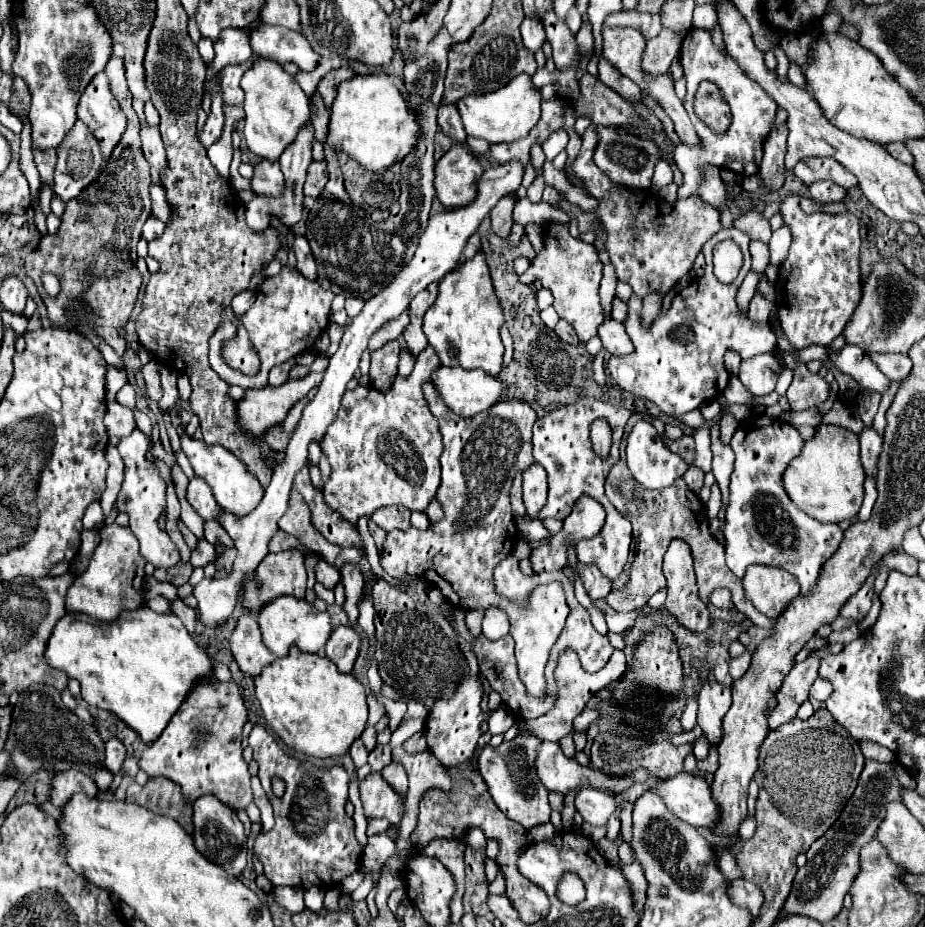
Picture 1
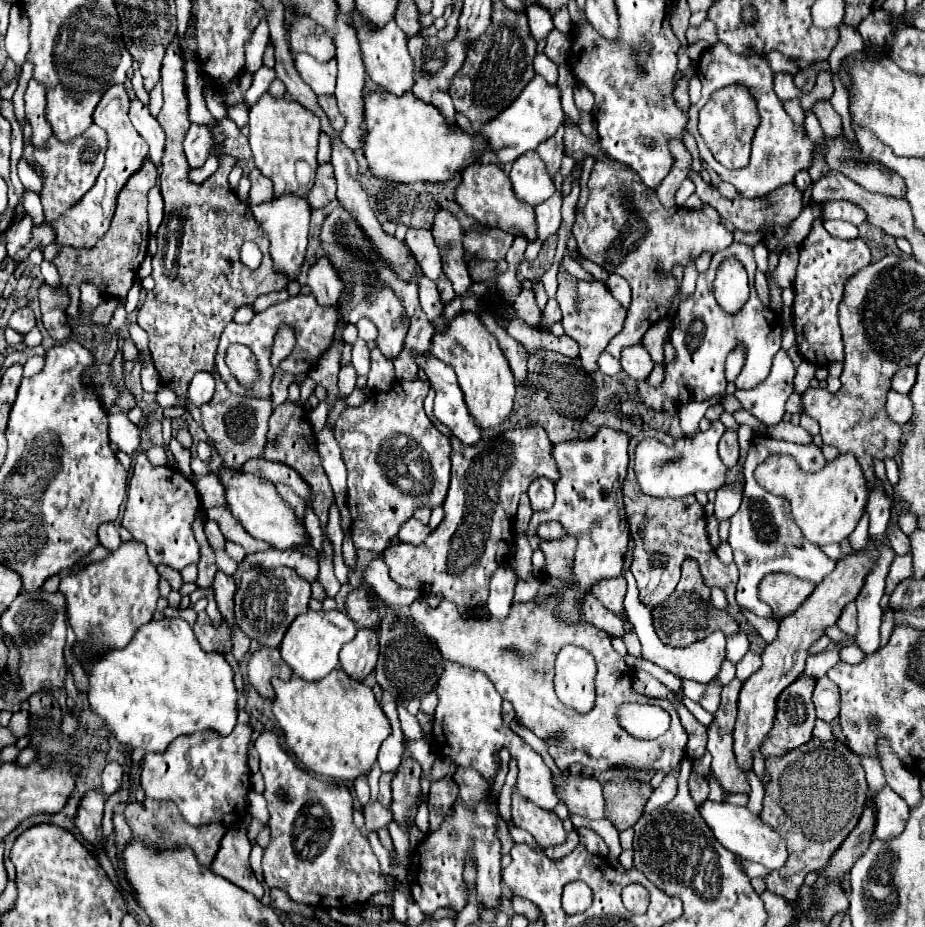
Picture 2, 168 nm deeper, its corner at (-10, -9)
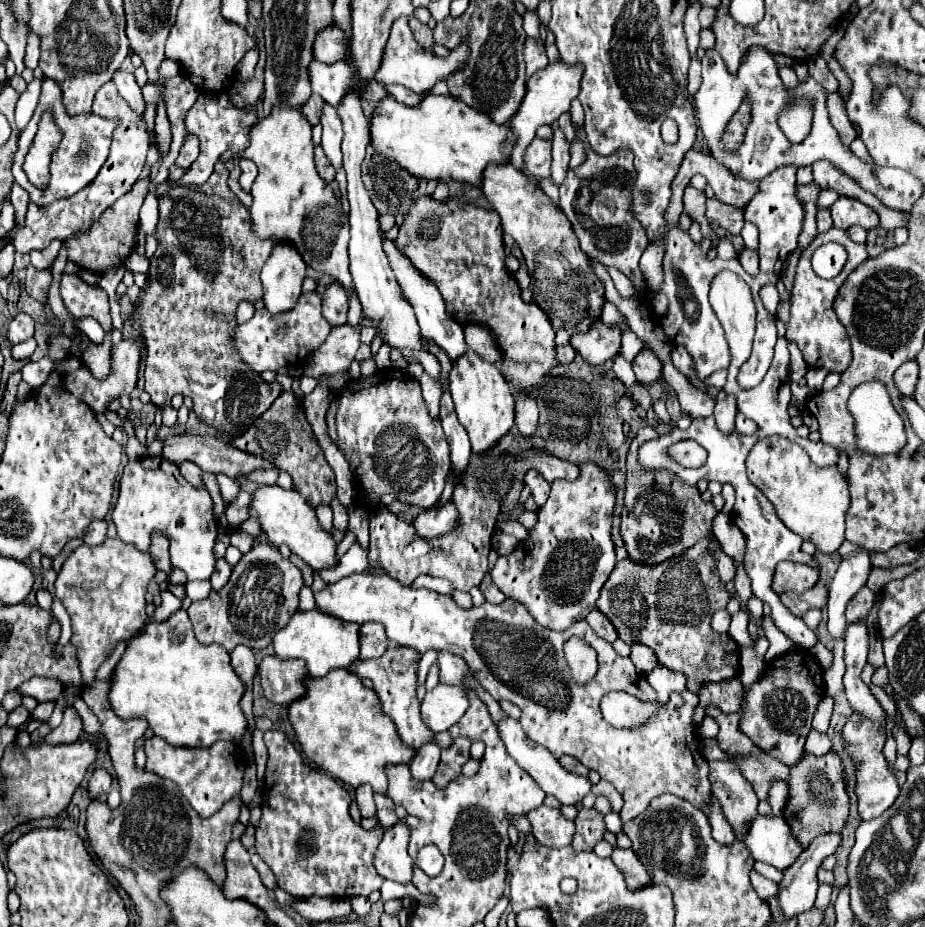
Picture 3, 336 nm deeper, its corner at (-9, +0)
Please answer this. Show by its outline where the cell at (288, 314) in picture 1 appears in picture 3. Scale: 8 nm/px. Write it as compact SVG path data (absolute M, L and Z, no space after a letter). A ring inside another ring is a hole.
M311 292L311 294L301 294L297 308L287 314L273 316L265 308L257 310L249 322L237 326L235 346L243 356L243 360L255 372L261 374L265 370L277 370L281 366L295 366L299 360L307 362L311 352L315 352L321 346L321 342L329 336L329 332L331 326L321 316L321 296Z

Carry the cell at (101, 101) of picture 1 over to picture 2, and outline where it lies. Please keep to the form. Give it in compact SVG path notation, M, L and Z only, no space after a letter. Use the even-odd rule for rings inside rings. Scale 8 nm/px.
M116 85L104 93L104 97L100 99L100 103L94 111L94 123L108 133L106 163L104 163L104 169L100 171L92 191L88 191L88 195L84 195L84 199L76 207L72 207L66 215L62 215L60 219L56 219L52 223L56 229L56 235L58 235L56 243L60 243L60 245L72 245L78 249L94 247L96 241L100 237L104 237L104 233L110 227L110 221L112 221L112 215L116 209L116 197L118 197L120 189L124 187L128 177L132 173L136 173L140 169L142 161L148 157L148 145L144 143L144 139L140 139L140 133L132 127L132 123L128 119L128 103L130 103L130 97L126 95L124 85Z

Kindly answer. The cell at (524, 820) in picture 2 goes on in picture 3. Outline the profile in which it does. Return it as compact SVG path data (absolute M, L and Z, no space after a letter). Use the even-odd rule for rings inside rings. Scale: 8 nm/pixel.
M539 806L527 814L533 826L533 834L541 846L569 846L575 834L575 824L567 820L561 810L549 808L549 806Z

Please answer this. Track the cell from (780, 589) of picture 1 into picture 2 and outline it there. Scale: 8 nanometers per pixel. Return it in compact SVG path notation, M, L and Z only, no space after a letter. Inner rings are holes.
M768 573L760 581L760 599L772 609L772 615L778 621L794 613L812 591L814 585L810 581L786 573Z

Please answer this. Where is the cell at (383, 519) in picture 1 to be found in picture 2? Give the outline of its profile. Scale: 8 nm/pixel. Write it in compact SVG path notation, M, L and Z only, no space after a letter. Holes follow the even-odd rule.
M410 517L408 523L404 523L404 527L400 527L398 539L408 541L408 543L422 543L428 533L430 533L430 527L422 525L416 517Z

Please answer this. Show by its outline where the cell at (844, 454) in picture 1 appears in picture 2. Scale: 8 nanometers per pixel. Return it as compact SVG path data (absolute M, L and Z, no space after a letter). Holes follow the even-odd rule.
M842 453L836 459L828 461L826 467L818 473L800 471L794 459L788 455L772 455L754 471L754 477L770 493L790 499L790 509L798 527L804 531L806 539L820 547L846 539L854 531L856 521L860 521L866 511L866 479L858 459L848 453Z

